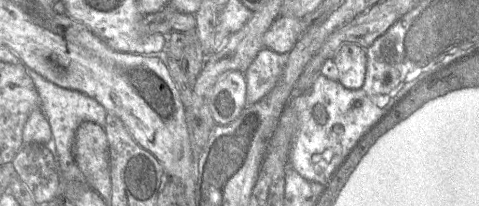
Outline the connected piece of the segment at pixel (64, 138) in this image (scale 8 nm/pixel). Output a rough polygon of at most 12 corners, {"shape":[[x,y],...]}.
{"shape":[[30,68],[66,185],[89,186],[73,157],[80,123],[104,128],[106,109]]}

